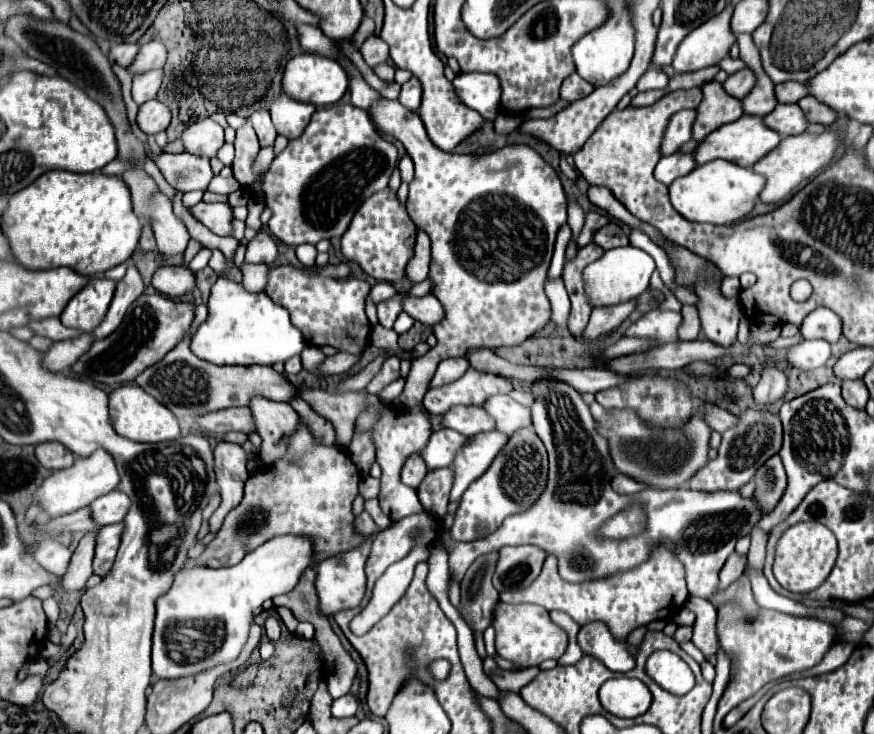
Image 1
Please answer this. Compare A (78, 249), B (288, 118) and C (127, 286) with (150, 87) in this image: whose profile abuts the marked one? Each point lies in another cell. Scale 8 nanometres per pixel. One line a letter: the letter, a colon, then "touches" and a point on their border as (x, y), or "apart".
A: apart
B: apart
C: apart

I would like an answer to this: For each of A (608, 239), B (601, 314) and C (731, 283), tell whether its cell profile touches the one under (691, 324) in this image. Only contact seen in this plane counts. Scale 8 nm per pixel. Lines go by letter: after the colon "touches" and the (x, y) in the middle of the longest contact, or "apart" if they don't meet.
A: apart
B: apart
C: apart

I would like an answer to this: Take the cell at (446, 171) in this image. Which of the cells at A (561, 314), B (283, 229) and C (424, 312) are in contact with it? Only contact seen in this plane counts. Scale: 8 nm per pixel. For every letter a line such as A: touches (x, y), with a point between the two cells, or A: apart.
A: touches (548, 300)
B: touches (373, 122)
C: touches (442, 308)

